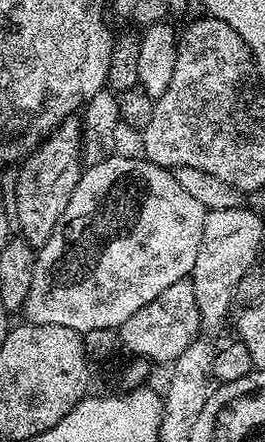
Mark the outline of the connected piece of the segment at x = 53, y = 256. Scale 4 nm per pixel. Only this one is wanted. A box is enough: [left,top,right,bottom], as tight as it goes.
[24,156,207,335]

